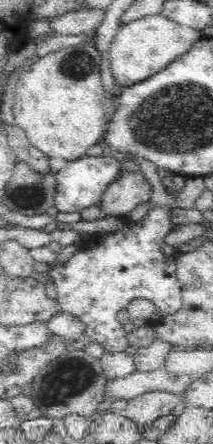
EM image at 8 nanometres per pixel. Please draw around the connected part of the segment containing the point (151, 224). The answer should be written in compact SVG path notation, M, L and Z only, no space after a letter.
M152 209L138 225L129 227L125 232L101 237L89 249L79 250L63 264L51 267L42 275L43 283L48 280L55 287L57 297L54 300L60 311L79 317L87 326L79 341L65 343L66 353L85 351L89 343L100 345L107 353L124 352L128 346L126 332L115 322L115 317L132 299L145 298L153 303L156 314L150 321L152 325L181 309L181 286L176 278L175 255L163 256L159 251L165 237L175 229L169 223L171 210Z

